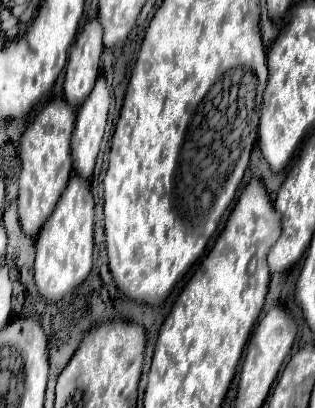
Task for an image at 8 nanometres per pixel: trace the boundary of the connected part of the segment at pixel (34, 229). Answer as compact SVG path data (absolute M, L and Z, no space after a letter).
M57 98L37 114L33 124L29 124L21 136L19 156L23 164L19 176L17 208L19 208L21 228L31 238L37 236L45 220L51 216L57 200L61 198L61 192L65 190L65 184L69 182L69 168L73 168L69 140L71 140L75 116L77 116L75 110L63 98Z

